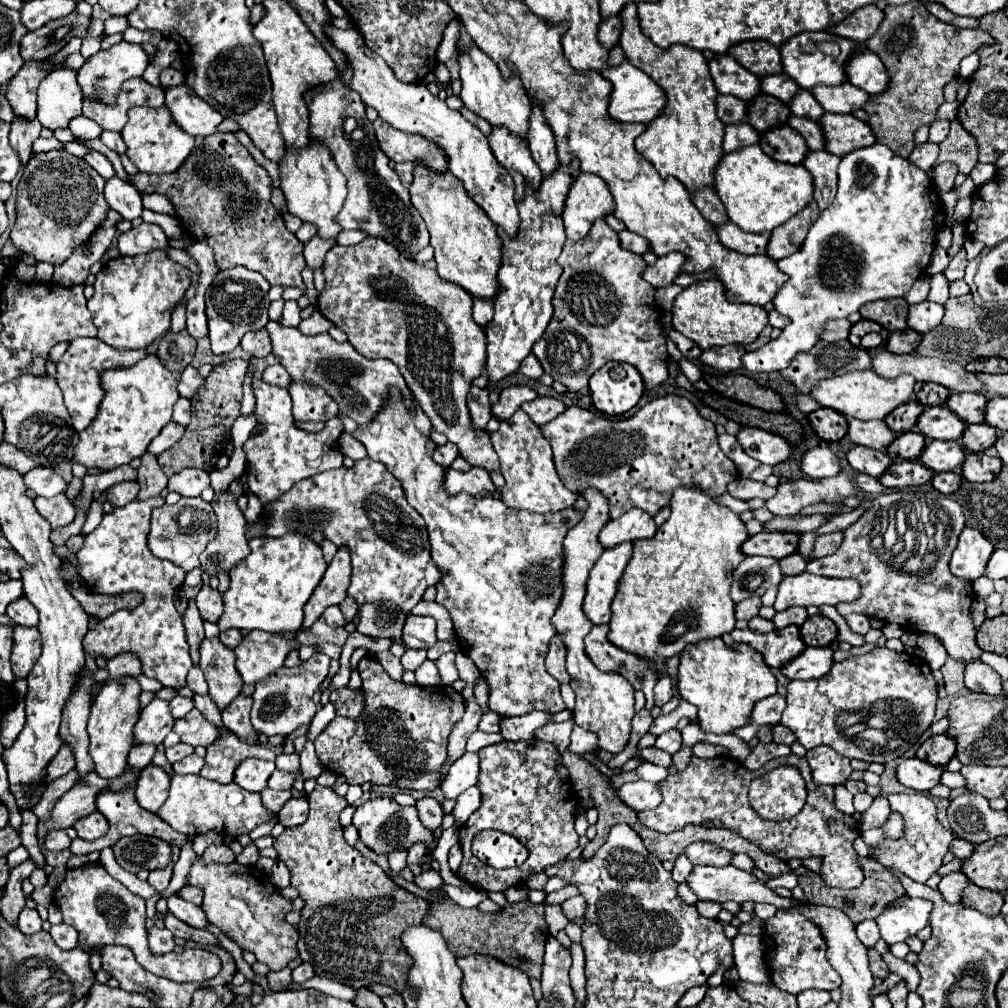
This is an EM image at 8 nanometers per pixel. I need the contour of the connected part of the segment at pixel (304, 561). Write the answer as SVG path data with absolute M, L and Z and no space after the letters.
M284 534L280 538L252 538L250 550L252 552L230 570L230 586L222 594L224 614L218 620L218 628L296 632L304 618L302 608L326 572L322 548L302 534Z

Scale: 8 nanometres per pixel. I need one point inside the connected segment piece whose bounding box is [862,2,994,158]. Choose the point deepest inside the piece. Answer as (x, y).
(921, 54)

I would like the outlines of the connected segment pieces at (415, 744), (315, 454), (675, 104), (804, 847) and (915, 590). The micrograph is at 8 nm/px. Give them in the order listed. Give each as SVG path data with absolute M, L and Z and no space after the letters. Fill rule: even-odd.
M364 656L358 662L358 672L362 676L362 690L366 694L366 708L356 720L334 718L314 740L316 756L320 758L322 766L332 774L342 774L348 784L358 786L362 786L364 782L398 786L402 790L432 790L440 786L440 768L446 760L448 734L464 714L462 694L444 684L422 688L416 684L392 680L374 656Z
M254 380L252 390L256 394L256 416L264 430L252 436L246 444L248 458L248 488L260 498L262 504L276 500L282 492L290 490L294 482L302 478L310 478L316 472L324 472L330 468L340 468L344 456L338 452L334 444L338 436L344 432L342 422L338 418L330 420L320 432L304 432L298 430L292 422L292 400L286 388L276 388L266 384L264 380Z
M636 2L626 4L622 14L620 46L624 56L642 72L646 72L658 86L666 92L666 108L654 122L648 122L646 130L636 138L636 150L654 164L662 178L678 178L688 192L694 192L702 186L712 186L714 170L722 158L722 132L724 124L716 116L716 88L708 70L708 62L702 52L674 44L666 50L660 50L646 38L640 30L636 16Z
M791 753L787 757L770 760L760 770L746 770L738 760L730 760L728 756L718 756L712 760L692 756L688 768L678 772L674 764L670 766L670 776L660 782L662 790L662 804L654 810L640 812L638 818L644 826L658 830L658 832L676 832L682 830L686 824L706 824L714 818L722 820L724 826L732 832L738 832L742 838L756 844L760 850L776 856L778 860L792 860L792 858L812 858L818 856L824 860L824 882L834 888L856 888L862 884L862 868L858 864L858 856L854 850L854 840L858 838L858 822L854 816L846 816L834 806L834 788L832 786L816 786L812 782L812 772L806 757L799 757ZM783 765L797 767L806 780L808 802L804 804L798 816L784 822L772 822L760 818L750 802L748 802L748 786L754 778L764 776L766 772Z
M952 500L952 510L948 510L948 516L952 518L952 536L946 540L944 548L940 548L940 560L934 564L930 572L918 572L918 574L902 574L894 570L890 564L882 562L878 552L870 546L868 532L874 528L874 522L866 522L866 512L844 530L844 540L840 548L824 556L820 560L812 560L808 564L808 572L818 576L836 576L836 578L854 578L860 582L862 598L852 604L838 604L836 610L846 614L864 614L864 616L876 616L882 622L894 622L902 630L918 632L918 634L934 634L942 646L946 648L948 656L954 660L960 660L964 664L980 660L982 650L976 646L976 626L972 622L970 606L974 602L974 590L972 582L956 578L948 570L948 560L952 550L956 548L958 536L964 528L964 514L956 500Z

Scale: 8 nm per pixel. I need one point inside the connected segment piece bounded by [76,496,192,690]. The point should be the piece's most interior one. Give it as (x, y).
(115, 558)

